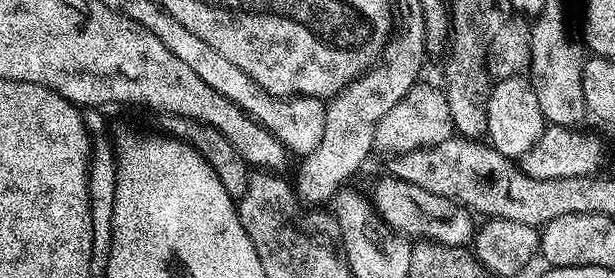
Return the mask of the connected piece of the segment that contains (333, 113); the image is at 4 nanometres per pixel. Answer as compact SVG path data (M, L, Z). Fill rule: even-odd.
M384 52L380 60L381 63L366 75L353 80L327 103L324 138L320 138L320 142L301 157L302 165L298 168L296 196L303 205L325 205L322 203L329 198L330 192L336 191L369 158L370 152L375 151L374 127L378 125L378 120L388 114L388 110L396 106L396 102L400 102L400 98L404 98L414 84L419 83L420 77L412 66L412 56L394 58Z

